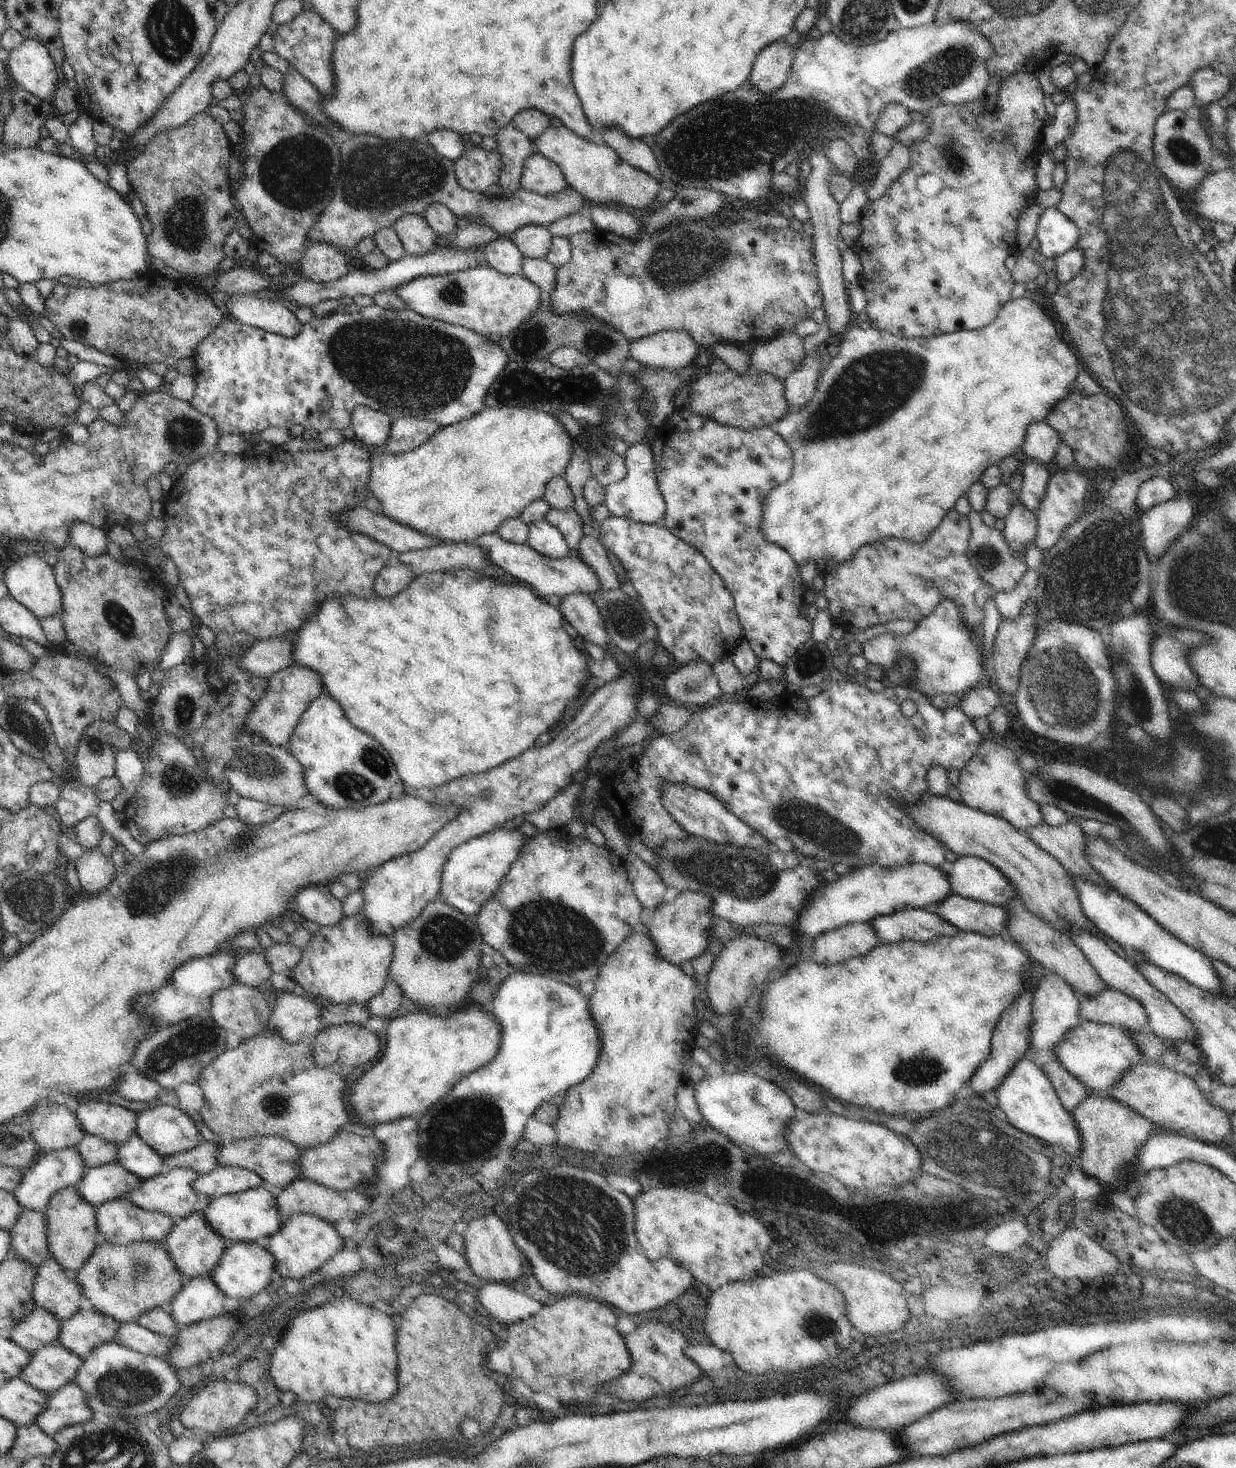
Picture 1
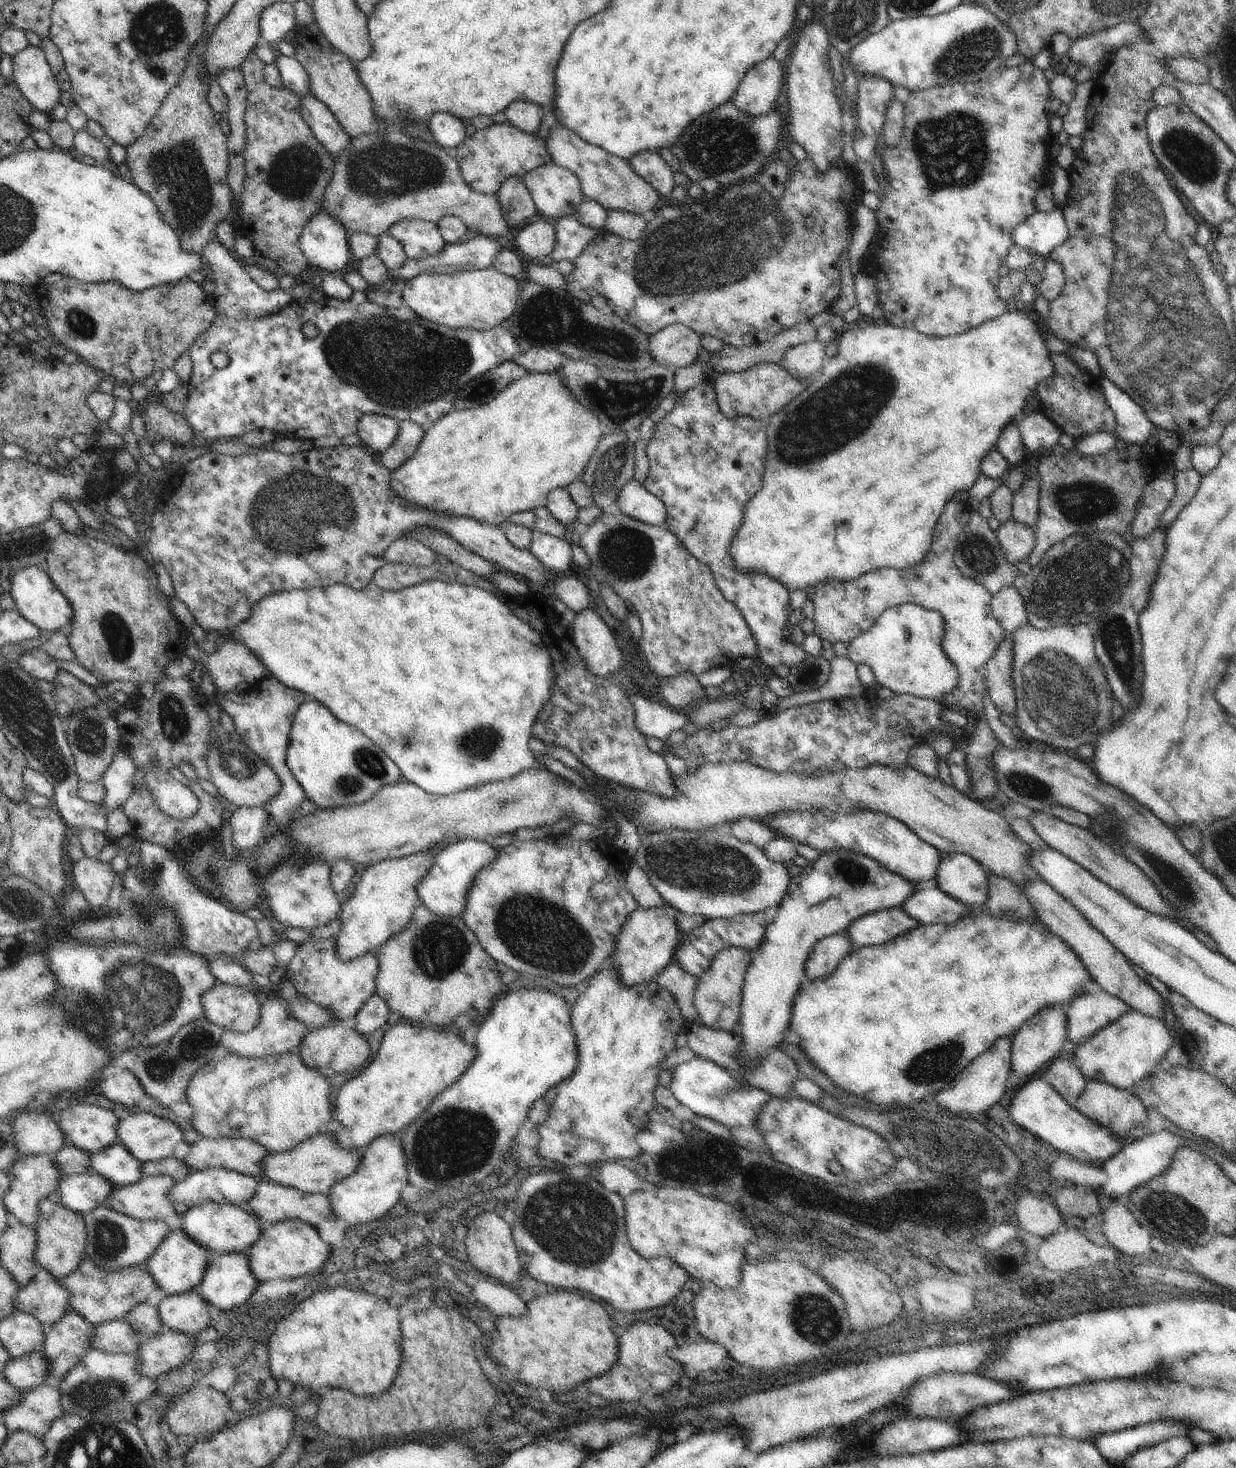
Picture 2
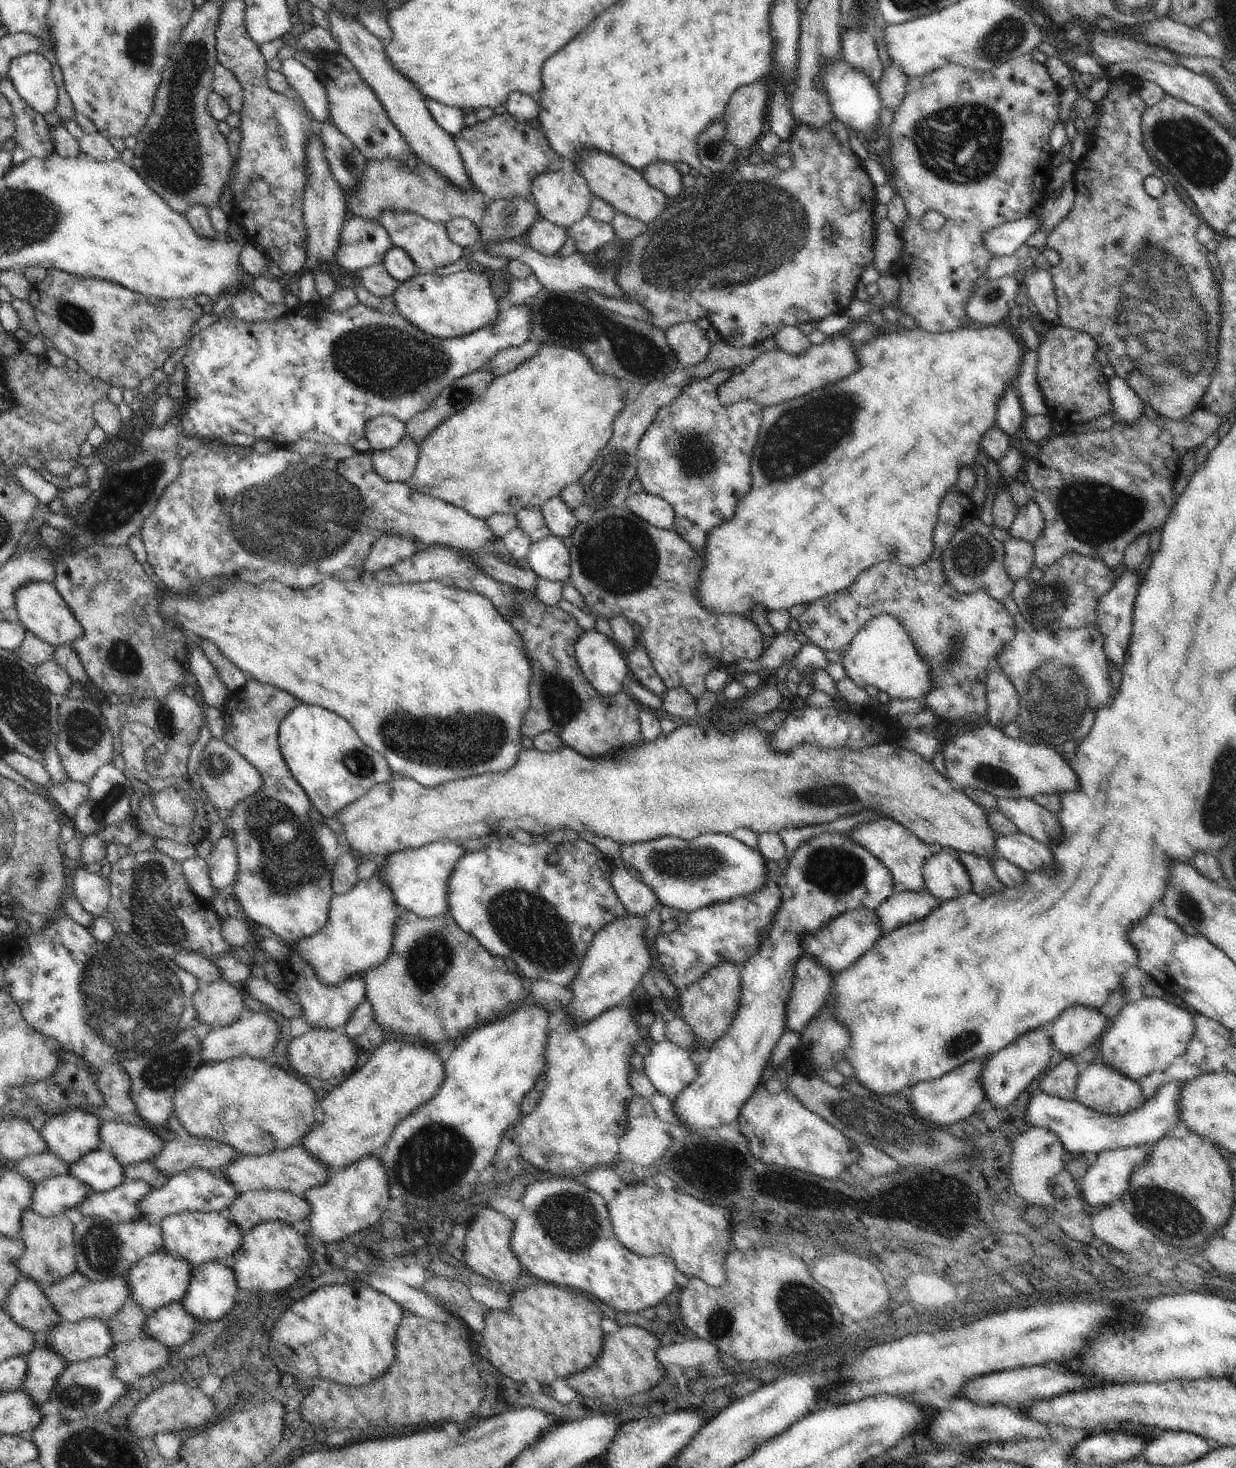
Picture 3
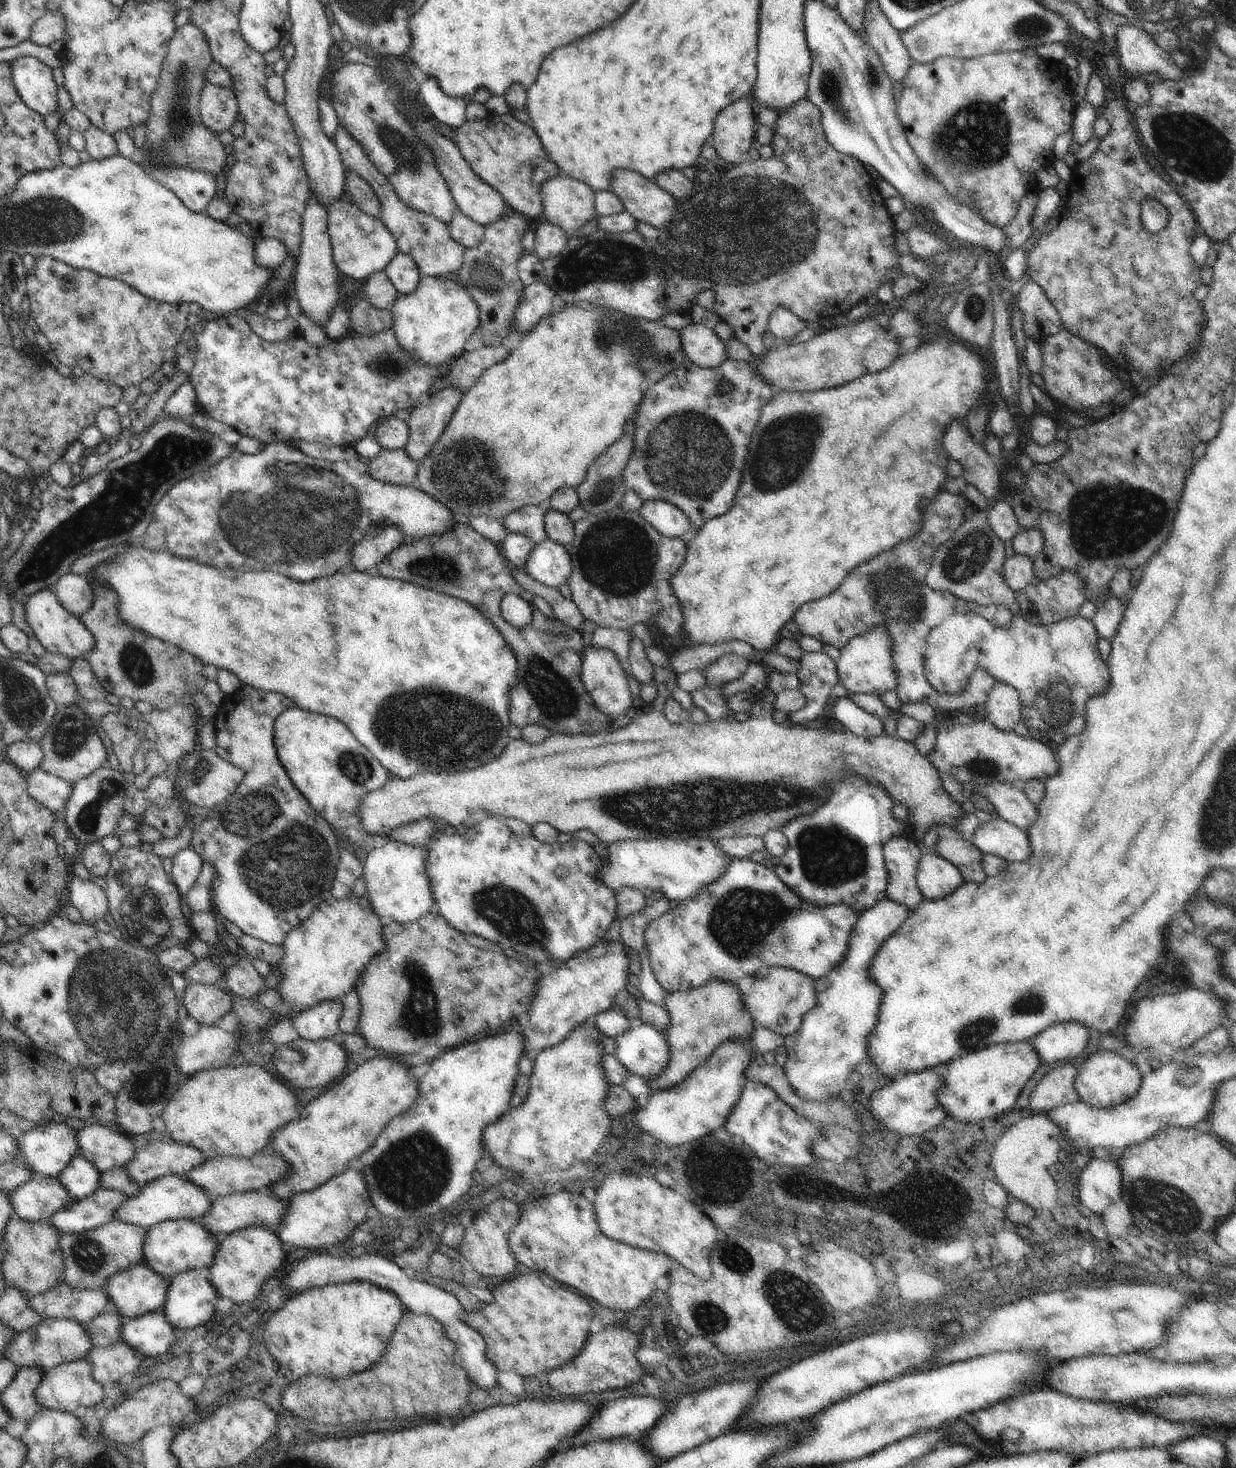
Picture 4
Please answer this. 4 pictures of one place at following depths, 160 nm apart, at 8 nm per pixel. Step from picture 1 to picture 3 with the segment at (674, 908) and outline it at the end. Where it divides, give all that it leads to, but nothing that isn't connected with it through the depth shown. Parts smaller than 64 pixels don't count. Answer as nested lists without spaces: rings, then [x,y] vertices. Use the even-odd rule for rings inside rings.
[[[627,914],[608,924],[607,927],[604,927],[594,937],[590,948],[582,959],[580,972],[577,973],[577,977],[569,985],[576,997],[570,1004],[563,1006],[567,1012],[567,1016],[571,1016],[575,1025],[586,1024],[588,1021],[600,1016],[604,1011],[622,1005],[629,999],[636,997],[642,978],[648,972],[651,972],[650,968],[652,968],[652,959],[650,958],[650,951],[648,951],[648,944],[646,943],[646,928],[646,916],[641,917]]]

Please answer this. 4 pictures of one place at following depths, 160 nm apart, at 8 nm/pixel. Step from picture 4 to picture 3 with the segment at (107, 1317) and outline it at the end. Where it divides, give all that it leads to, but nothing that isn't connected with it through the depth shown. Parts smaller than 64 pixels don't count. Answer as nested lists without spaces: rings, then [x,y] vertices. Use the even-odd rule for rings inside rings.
[[[132,1298],[117,1312],[107,1325],[116,1344],[129,1343],[144,1336],[145,1322],[148,1318],[144,1309]]]

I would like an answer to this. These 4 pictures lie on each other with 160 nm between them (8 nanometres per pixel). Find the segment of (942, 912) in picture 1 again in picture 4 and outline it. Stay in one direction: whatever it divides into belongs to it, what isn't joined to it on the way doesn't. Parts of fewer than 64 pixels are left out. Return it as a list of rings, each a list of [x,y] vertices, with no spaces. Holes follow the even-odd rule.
[[[885,898],[871,909],[860,914],[856,926],[849,938],[849,949],[845,959],[832,969],[824,978],[815,979],[817,1003],[805,1014],[800,1028],[791,1035],[783,1037],[788,1058],[783,1069],[791,1087],[805,1101],[828,1101],[838,1097],[840,1090],[848,1086],[849,1074],[856,1065],[867,1057],[867,1040],[878,1022],[878,1014],[883,992],[879,985],[868,978],[871,960],[883,945],[883,942],[898,930],[898,927],[910,917],[911,908],[905,904]]]

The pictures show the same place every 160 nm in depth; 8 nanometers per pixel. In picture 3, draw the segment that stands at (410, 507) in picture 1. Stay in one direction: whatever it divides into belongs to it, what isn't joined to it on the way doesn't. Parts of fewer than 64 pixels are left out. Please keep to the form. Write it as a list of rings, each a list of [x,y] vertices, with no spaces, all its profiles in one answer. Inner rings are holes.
[[[543,343],[540,350],[529,360],[524,361],[520,367],[505,375],[496,377],[486,388],[485,391],[468,405],[468,408],[448,417],[441,422],[419,446],[419,459],[412,476],[407,480],[408,486],[423,495],[430,495],[434,498],[443,500],[448,504],[463,508],[466,512],[476,518],[488,520],[496,513],[517,514],[527,506],[541,506],[550,498],[560,496],[562,490],[568,485],[578,483],[580,477],[592,467],[592,463],[598,453],[608,444],[612,436],[612,423],[620,414],[621,409],[626,406],[625,397],[627,390],[619,383],[620,379],[612,375],[598,374],[592,370],[592,365],[588,358],[578,351],[559,347],[555,344]]]

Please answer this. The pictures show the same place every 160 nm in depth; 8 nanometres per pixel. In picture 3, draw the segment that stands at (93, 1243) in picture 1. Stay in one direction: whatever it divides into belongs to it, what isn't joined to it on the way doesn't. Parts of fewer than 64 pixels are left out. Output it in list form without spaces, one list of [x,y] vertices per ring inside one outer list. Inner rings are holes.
[[[26,1209],[22,1213],[20,1234],[25,1242],[25,1249],[17,1262],[21,1276],[34,1279],[43,1287],[60,1282],[76,1271],[74,1231],[75,1225],[64,1214],[42,1217],[39,1212]]]

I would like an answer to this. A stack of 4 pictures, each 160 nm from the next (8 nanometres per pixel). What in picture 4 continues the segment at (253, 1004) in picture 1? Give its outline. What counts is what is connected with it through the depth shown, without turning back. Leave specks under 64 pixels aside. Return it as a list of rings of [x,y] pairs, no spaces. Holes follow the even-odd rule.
[[[191,983],[184,990],[183,1005],[186,1007],[188,1015],[197,1020],[200,1025],[210,1026],[216,1024],[222,1016],[231,1011],[232,998],[230,992],[224,992],[215,985]]]

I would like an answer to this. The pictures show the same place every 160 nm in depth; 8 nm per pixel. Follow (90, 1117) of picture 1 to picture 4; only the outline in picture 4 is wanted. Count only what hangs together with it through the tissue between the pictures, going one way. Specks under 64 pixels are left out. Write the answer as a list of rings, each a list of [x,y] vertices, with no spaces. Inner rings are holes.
[[[63,1122],[38,1124],[19,1139],[19,1160],[28,1163],[38,1177],[57,1177],[78,1155],[78,1132]]]

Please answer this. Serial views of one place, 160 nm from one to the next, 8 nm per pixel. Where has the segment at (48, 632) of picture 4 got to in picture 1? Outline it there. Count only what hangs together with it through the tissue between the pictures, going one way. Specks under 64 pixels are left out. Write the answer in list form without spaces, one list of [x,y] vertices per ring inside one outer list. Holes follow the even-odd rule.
[[[30,554],[16,560],[4,576],[9,595],[39,621],[62,614],[62,592],[54,570],[43,557]]]

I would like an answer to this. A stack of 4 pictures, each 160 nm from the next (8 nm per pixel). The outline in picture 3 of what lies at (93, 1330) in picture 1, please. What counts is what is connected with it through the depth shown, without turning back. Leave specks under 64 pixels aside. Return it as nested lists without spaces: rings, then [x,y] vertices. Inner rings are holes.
[[[36,1344],[35,1349],[28,1354],[28,1372],[22,1389],[35,1400],[41,1408],[49,1400],[52,1388],[67,1367],[67,1360],[48,1345]]]

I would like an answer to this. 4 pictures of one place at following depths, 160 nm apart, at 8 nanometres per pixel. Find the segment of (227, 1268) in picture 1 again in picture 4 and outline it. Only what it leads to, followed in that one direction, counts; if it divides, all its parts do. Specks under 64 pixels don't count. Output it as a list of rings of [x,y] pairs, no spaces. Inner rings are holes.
[[[209,1267],[192,1269],[172,1278],[163,1311],[174,1328],[201,1327],[216,1314],[219,1292],[209,1279]]]

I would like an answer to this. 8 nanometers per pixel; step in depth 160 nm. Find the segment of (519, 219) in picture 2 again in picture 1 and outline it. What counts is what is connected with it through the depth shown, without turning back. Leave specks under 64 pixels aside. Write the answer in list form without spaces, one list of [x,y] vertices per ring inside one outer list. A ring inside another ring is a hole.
[[[509,123],[496,138],[503,163],[498,186],[514,194],[521,189],[524,164],[532,152],[536,152],[536,147],[534,142],[520,130],[516,130],[512,123]]]

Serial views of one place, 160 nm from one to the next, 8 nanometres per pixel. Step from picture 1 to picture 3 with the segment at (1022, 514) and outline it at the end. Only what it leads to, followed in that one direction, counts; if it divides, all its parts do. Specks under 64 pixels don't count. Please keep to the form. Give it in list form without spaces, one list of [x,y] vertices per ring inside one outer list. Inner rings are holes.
[[[1014,537],[1008,538],[1003,545],[1005,569],[1014,582],[1019,581],[1035,566],[1035,546],[1031,542]]]

